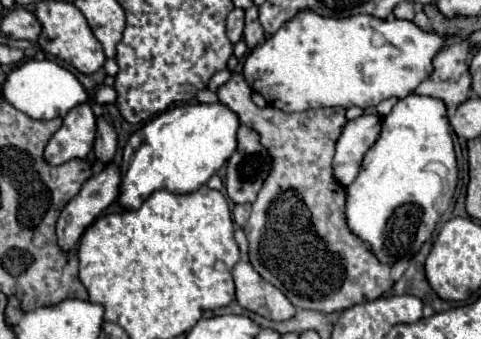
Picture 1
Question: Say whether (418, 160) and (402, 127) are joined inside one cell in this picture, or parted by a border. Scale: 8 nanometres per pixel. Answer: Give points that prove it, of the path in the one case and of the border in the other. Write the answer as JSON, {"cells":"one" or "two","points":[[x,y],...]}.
{"cells":"one","points":[[412,143]]}

